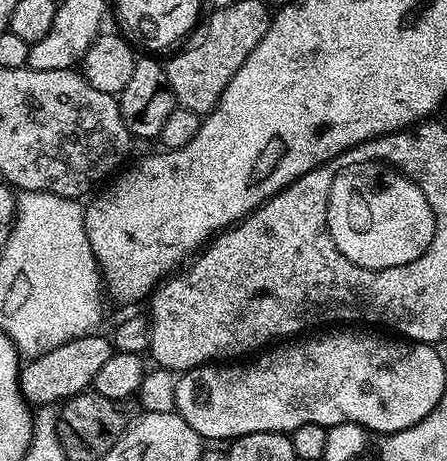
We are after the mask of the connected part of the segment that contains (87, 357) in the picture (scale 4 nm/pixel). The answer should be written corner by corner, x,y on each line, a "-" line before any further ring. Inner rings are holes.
88,335
66,341
47,353
32,356
31,361
19,371
19,390
28,406
51,405
62,402
68,397
76,397
79,393
90,390
95,383
97,371
110,359
113,346
106,336

